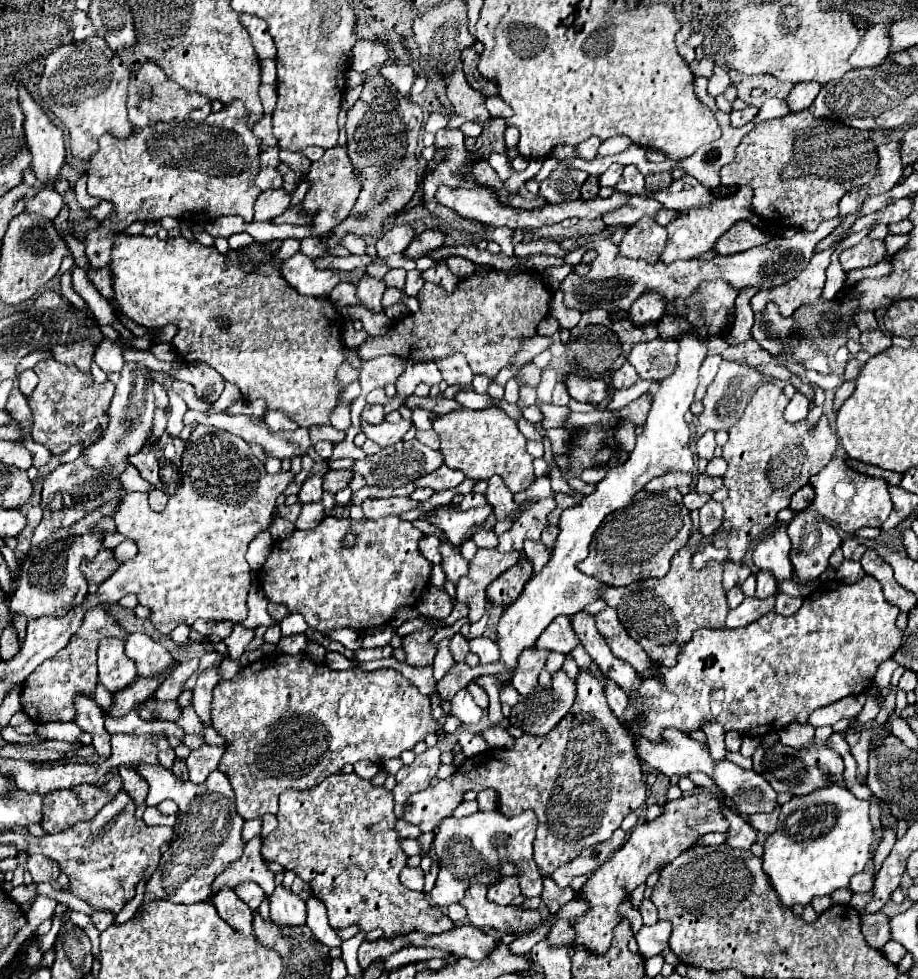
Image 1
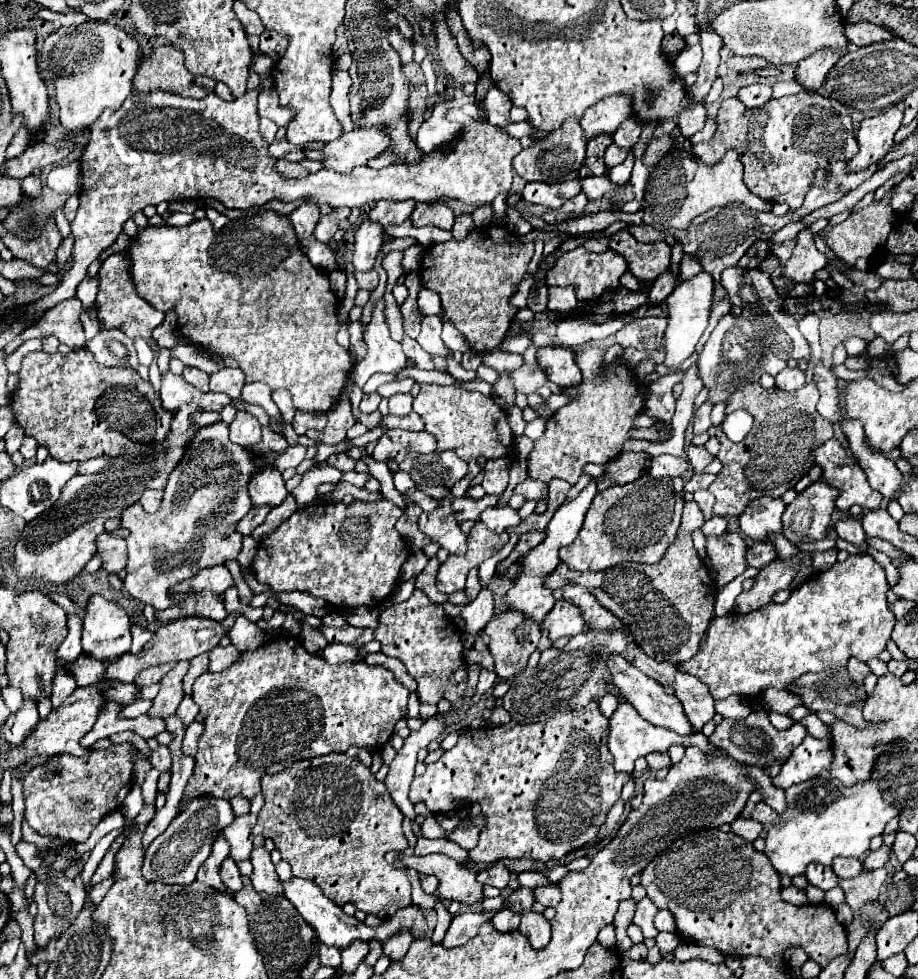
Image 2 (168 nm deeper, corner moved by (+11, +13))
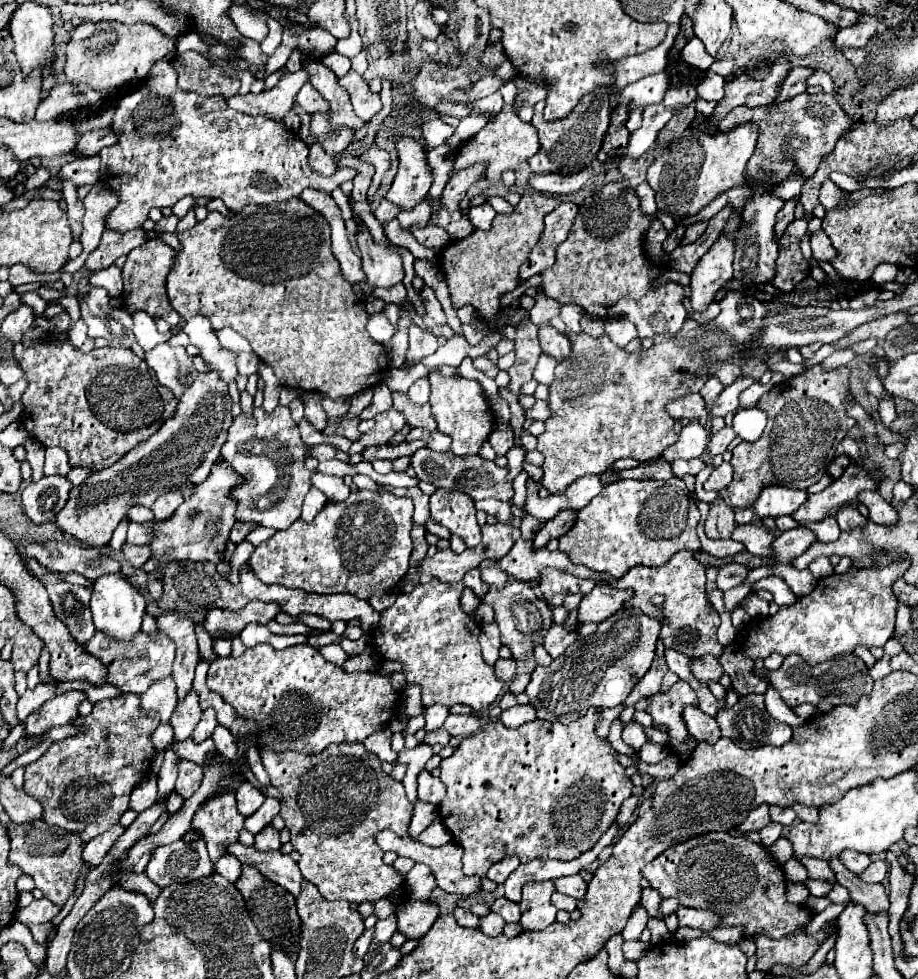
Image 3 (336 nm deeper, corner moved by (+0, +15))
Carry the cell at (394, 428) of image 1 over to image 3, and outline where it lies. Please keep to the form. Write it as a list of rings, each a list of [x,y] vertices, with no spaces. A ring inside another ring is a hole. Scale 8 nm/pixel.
[[[420,378],[416,380],[410,390],[408,390],[408,396],[414,404],[426,404],[428,398],[430,398],[430,380],[428,378]]]

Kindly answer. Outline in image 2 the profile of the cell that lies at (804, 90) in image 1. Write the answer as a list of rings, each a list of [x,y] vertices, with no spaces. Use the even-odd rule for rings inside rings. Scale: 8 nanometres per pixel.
[[[817,52],[813,54],[813,58],[805,58],[799,62],[797,66],[797,74],[795,74],[795,82],[799,86],[803,86],[805,90],[819,90],[825,82],[827,72],[833,68],[833,64],[841,58],[841,54],[833,54],[833,52]]]

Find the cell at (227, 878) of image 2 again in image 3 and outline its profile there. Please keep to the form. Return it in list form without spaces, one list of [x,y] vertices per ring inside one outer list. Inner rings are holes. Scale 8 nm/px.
[[[224,854],[224,856],[214,864],[214,872],[218,872],[220,876],[224,876],[228,882],[236,882],[236,880],[238,880],[240,868],[242,868],[242,864],[240,864],[234,856],[228,856],[228,854]]]

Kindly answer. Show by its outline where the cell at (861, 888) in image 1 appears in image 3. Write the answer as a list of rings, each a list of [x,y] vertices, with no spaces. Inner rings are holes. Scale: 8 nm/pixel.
[[[844,850],[842,856],[840,856],[840,860],[842,860],[842,864],[844,864],[850,872],[854,872],[854,874],[864,872],[864,870],[868,868],[868,864],[872,862],[868,854],[860,854],[860,852],[854,852],[854,850]]]

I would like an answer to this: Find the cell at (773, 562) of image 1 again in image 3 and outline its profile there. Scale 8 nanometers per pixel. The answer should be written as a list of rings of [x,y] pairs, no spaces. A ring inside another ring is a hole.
[[[768,484],[760,490],[760,496],[754,504],[754,512],[758,518],[792,516],[806,502],[806,498],[808,498],[806,490]]]

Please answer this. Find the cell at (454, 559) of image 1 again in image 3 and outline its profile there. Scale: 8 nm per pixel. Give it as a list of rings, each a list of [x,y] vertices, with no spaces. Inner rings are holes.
[[[438,488],[430,496],[430,514],[434,522],[448,528],[450,534],[460,536],[468,548],[480,544],[482,534],[476,522],[474,500],[464,492]]]

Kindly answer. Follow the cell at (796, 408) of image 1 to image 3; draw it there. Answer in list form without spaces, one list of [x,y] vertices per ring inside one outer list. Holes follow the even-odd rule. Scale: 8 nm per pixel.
[[[846,348],[846,350],[836,350],[830,358],[826,358],[826,360],[822,362],[822,366],[824,366],[824,368],[840,368],[840,366],[850,364],[854,358],[856,358],[856,352],[850,350],[850,348]]]

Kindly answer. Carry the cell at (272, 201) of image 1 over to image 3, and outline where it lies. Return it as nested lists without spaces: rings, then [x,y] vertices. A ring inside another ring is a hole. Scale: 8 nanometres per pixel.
[[[314,144],[310,148],[310,154],[308,154],[308,162],[312,164],[312,168],[316,172],[320,172],[322,176],[332,176],[336,172],[336,162],[330,154],[326,154],[326,150],[322,148],[322,144]]]

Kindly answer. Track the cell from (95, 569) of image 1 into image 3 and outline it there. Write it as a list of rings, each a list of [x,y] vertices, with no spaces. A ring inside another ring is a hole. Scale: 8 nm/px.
[[[124,544],[122,546],[122,554],[124,558],[134,566],[134,568],[142,568],[146,564],[146,560],[152,556],[152,550],[148,546],[132,546],[132,544]]]

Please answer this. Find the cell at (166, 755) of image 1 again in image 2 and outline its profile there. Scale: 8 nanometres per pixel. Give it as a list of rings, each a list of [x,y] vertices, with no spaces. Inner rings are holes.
[[[159,744],[159,748],[151,752],[151,764],[153,764],[159,772],[171,770],[171,754],[169,754],[169,748],[167,748],[165,744]]]

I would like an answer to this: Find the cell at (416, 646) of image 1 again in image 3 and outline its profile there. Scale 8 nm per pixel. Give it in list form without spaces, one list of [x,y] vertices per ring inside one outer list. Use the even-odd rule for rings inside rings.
[[[432,578],[428,584],[418,584],[412,592],[400,594],[396,602],[382,612],[378,626],[370,632],[372,646],[380,654],[382,660],[402,662],[402,670],[408,684],[418,684],[422,688],[422,704],[430,708],[434,704],[454,706],[466,704],[474,712],[490,708],[498,696],[504,692],[504,682],[494,676],[494,666],[488,666],[482,658],[482,648],[478,642],[480,624],[470,614],[464,614],[460,608],[460,598],[464,592],[464,584],[444,584]]]

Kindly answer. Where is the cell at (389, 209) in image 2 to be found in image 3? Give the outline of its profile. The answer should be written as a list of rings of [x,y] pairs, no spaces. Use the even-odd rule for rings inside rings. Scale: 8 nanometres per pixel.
[[[398,136],[396,150],[400,158],[398,174],[386,198],[398,204],[402,210],[410,210],[428,194],[432,184],[432,168],[428,166],[426,148],[414,138]]]

